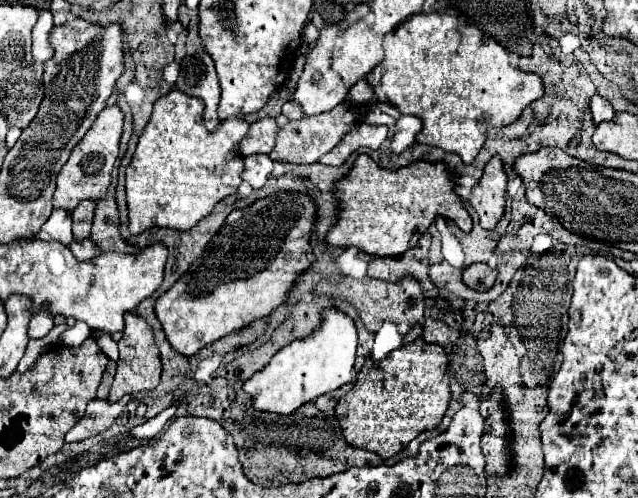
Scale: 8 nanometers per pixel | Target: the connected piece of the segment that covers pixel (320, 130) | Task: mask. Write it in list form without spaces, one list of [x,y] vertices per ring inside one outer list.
[[[344,100],[330,112],[322,112],[318,116],[302,116],[298,120],[290,120],[286,126],[280,126],[276,134],[276,144],[268,154],[274,162],[290,162],[290,164],[314,164],[320,156],[328,154],[344,134],[348,134],[364,116],[364,106],[354,100]]]

